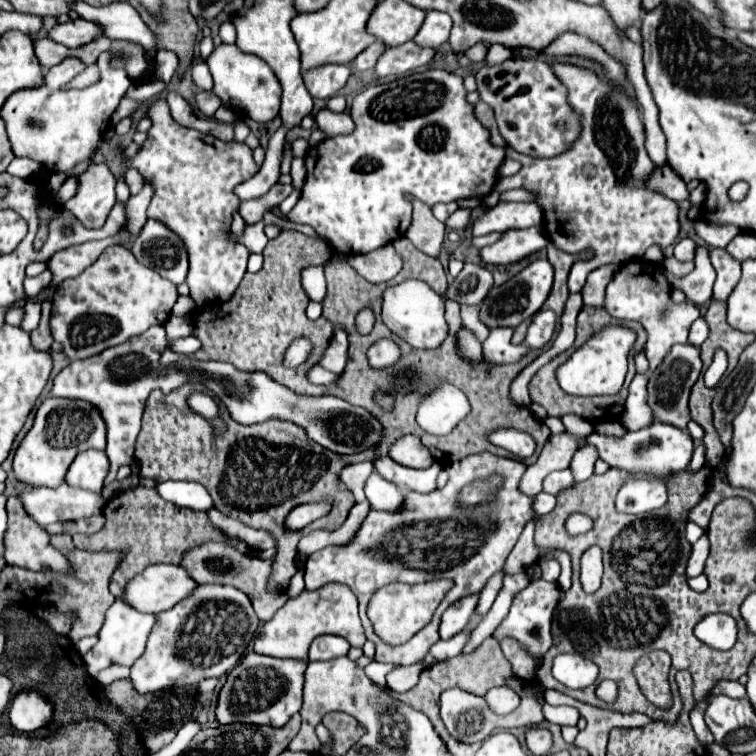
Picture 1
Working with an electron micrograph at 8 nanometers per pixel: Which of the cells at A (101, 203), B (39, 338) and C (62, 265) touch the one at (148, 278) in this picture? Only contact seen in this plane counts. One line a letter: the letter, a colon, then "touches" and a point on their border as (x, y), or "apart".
A: apart
B: touches (51, 335)
C: touches (92, 263)

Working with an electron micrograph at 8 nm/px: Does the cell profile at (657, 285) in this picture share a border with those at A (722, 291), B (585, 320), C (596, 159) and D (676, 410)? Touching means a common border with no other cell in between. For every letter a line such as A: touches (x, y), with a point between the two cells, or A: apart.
A: apart
B: touches (608, 311)
C: touches (631, 261)
D: touches (667, 353)

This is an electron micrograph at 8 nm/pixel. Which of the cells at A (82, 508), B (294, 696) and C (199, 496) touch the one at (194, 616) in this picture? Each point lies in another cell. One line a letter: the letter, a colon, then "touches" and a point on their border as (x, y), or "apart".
A: apart
B: touches (239, 660)
C: apart

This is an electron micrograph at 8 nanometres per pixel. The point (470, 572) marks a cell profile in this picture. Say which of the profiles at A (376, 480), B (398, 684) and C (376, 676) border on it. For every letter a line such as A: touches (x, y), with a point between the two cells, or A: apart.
A: touches (391, 511)
B: touches (410, 664)
C: touches (385, 662)

